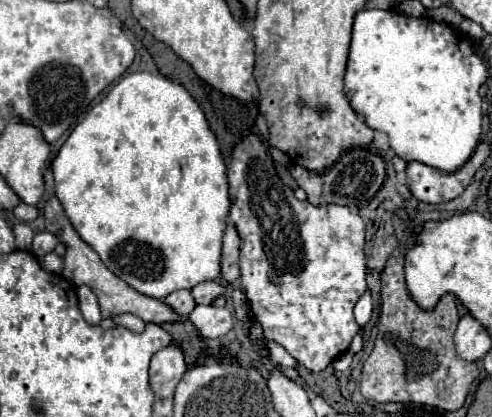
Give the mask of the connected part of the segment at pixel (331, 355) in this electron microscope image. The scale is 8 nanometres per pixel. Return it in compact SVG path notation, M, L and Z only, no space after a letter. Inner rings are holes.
M248 135L244 137L232 151L232 161L228 167L228 181L230 181L230 197L234 199L232 207L230 207L230 219L236 225L236 231L242 239L240 243L240 285L244 287L244 293L250 301L252 311L256 313L258 323L264 329L266 339L276 341L278 345L282 345L292 357L298 359L298 363L302 363L306 369L310 371L322 371L328 363L332 363L338 355L342 355L344 351L348 351L352 337L360 331L360 325L354 321L352 309L356 305L356 301L362 297L362 293L366 291L366 257L364 257L364 221L358 213L354 213L350 207L342 207L342 205L310 205L310 203L300 203L294 197L294 191L290 187L284 187L284 183L280 181L280 177L276 175L274 169L274 161L268 155L266 145L260 141L258 135Z

